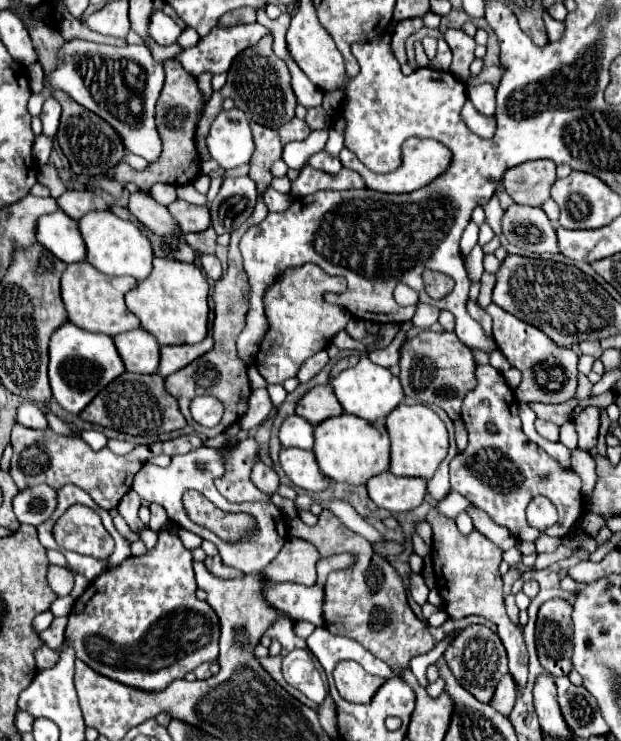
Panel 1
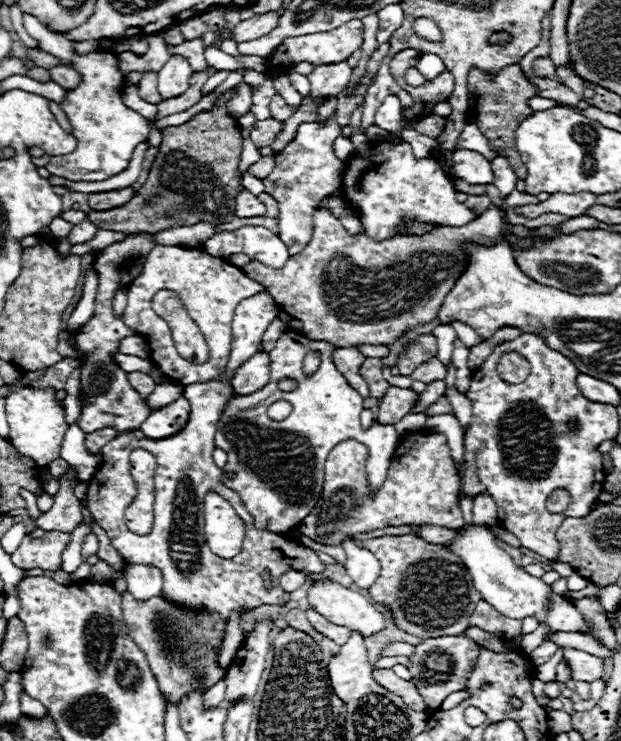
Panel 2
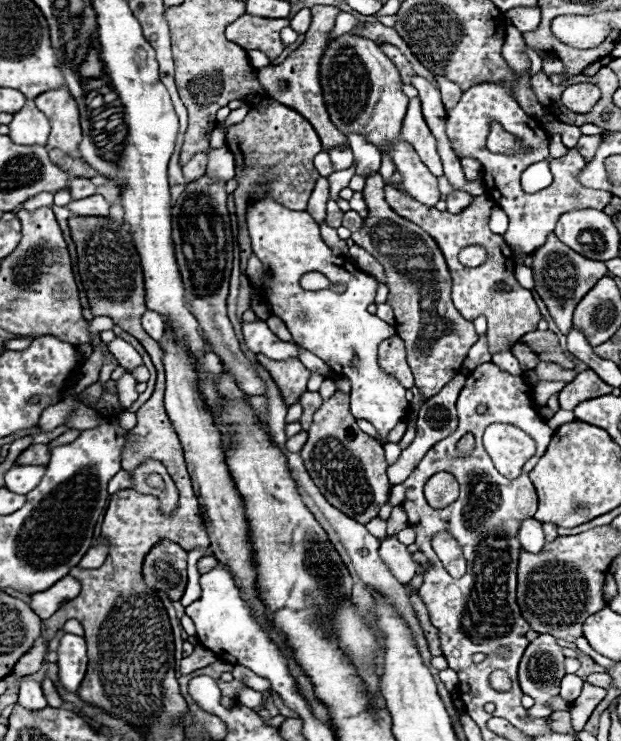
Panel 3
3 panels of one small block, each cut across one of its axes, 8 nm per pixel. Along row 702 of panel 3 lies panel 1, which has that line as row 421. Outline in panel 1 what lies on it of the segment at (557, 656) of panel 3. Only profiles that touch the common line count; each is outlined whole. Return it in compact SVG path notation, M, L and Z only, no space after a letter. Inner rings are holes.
M536 418L534 426L536 426L536 432L538 432L540 436L544 436L546 440L558 442L558 426L556 426L556 424L552 424L552 422L546 422L546 420L540 420L540 418Z

